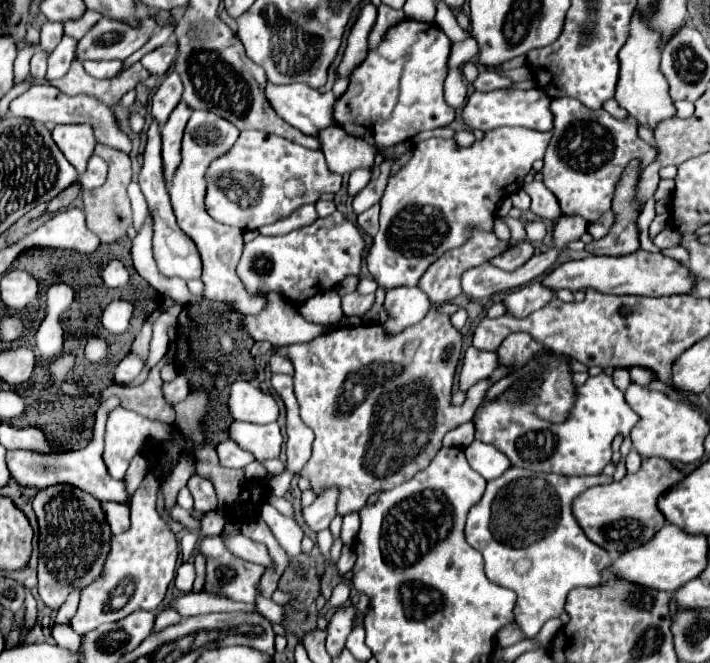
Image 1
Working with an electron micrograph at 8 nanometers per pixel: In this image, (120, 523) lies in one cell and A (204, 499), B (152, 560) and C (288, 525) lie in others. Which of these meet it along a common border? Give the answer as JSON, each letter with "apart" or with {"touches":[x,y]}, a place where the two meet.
{"A":"apart","B":{"touches":[128,525]},"C":"apart"}

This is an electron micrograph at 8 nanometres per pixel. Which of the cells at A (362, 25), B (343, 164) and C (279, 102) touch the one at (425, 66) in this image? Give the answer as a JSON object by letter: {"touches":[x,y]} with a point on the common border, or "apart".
{"A":{"touches":[358,64]},"B":{"touches":[357,135]},"C":{"touches":[333,112]}}

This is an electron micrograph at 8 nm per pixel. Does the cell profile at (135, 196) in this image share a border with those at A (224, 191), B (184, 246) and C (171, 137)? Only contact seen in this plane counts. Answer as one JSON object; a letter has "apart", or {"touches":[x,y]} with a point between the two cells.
{"A":"apart","B":{"touches":[143,196]},"C":"apart"}

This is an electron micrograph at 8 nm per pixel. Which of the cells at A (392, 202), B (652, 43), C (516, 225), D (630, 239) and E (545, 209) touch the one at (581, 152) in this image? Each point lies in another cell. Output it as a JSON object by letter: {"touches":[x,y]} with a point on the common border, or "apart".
{"A":{"touches":[548,145]},"B":{"touches":[635,119]},"C":"apart","D":{"touches":[620,177]},"E":{"touches":[553,195]}}

